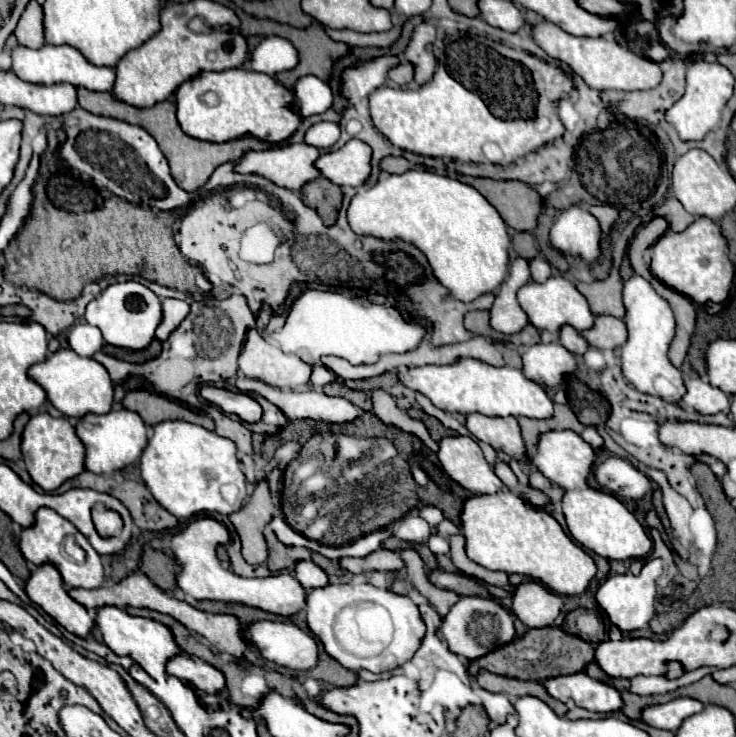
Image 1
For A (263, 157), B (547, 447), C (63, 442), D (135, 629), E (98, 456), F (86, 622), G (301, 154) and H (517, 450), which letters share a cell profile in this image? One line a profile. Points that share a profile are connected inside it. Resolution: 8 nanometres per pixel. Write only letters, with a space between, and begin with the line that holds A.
A G
B
C
D
E
F
H

